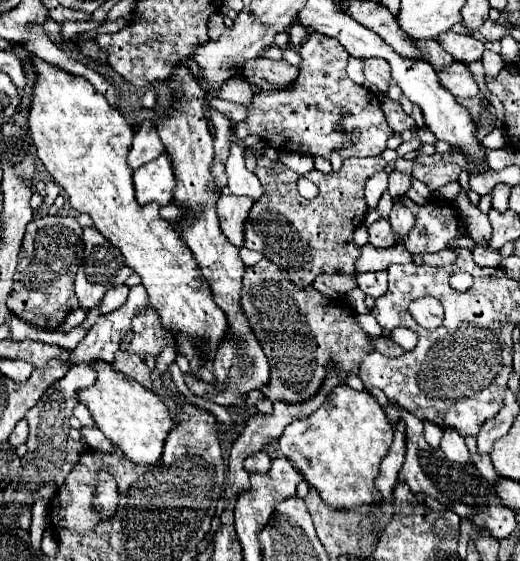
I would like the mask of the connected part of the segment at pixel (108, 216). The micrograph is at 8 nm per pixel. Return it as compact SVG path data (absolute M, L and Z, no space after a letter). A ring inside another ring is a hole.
M36 57L34 67L38 81L34 87L28 127L40 161L50 171L54 181L66 191L70 205L78 213L88 213L96 229L122 251L126 265L140 275L150 305L158 311L162 325L174 333L178 353L182 353L190 361L190 369L198 371L206 367L208 363L214 361L214 355L228 333L226 315L220 311L220 307L216 307L212 289L208 287L208 281L202 279L200 265L192 257L190 247L184 243L184 239L180 239L178 231L172 225L168 225L166 219L160 217L160 205L158 203L140 205L134 197L134 183L132 183L134 171L126 163L130 145L134 141L134 127L116 109L112 109L104 99L104 95L98 93L86 79L68 75L66 71L58 71L50 63L40 63Z

